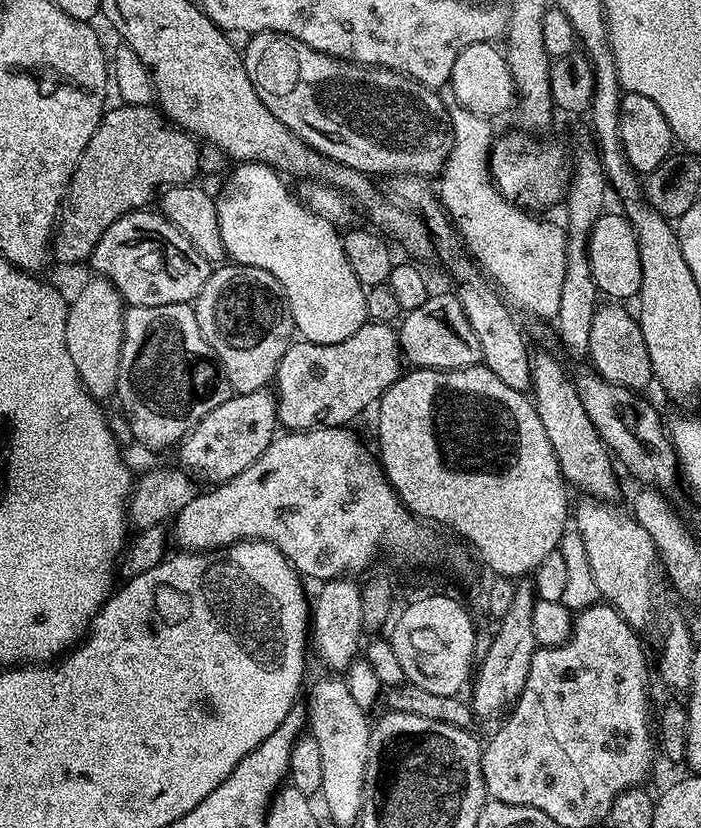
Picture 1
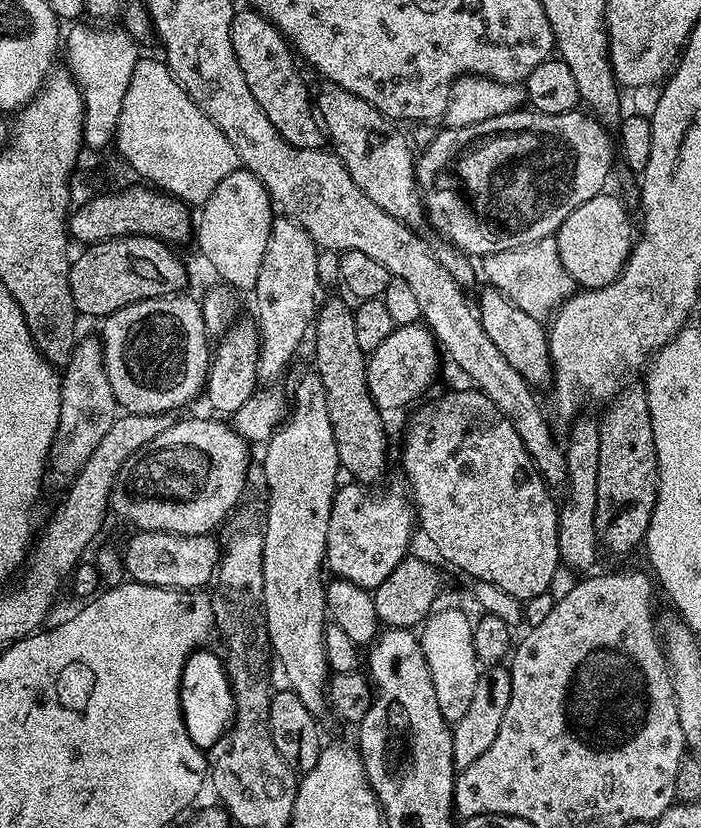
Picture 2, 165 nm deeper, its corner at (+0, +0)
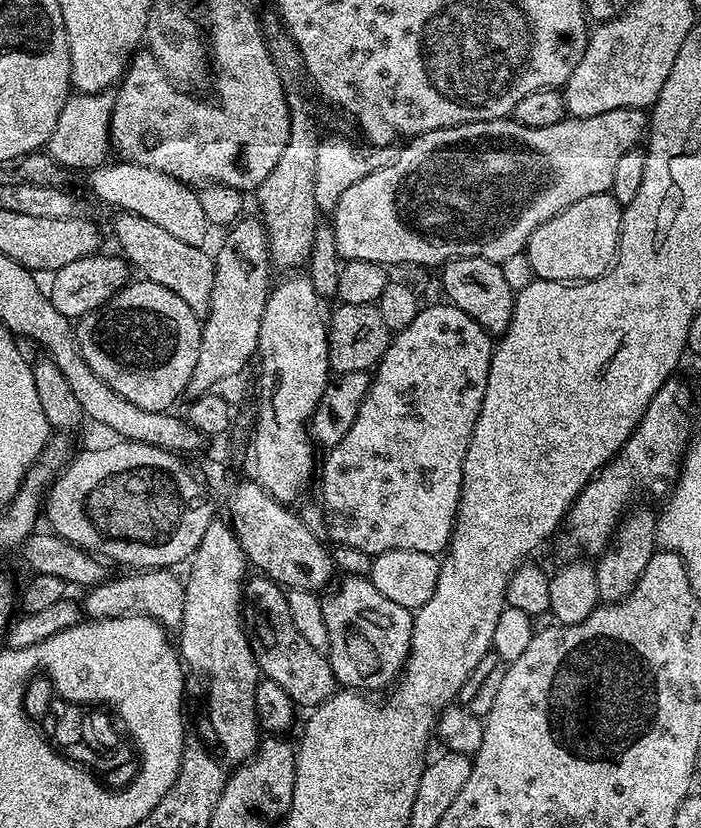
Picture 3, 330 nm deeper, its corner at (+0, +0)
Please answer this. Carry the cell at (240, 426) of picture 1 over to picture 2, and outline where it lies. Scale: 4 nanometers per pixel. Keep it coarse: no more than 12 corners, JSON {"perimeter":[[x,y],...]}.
{"perimeter":[[177,419],[127,458],[111,511],[215,533],[248,480],[231,423]]}

